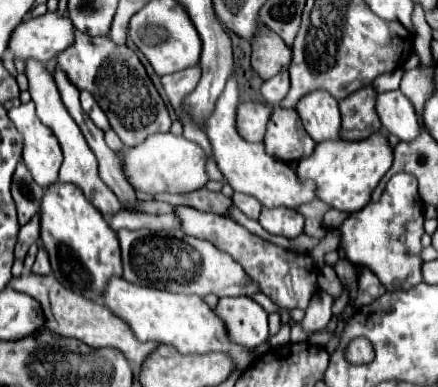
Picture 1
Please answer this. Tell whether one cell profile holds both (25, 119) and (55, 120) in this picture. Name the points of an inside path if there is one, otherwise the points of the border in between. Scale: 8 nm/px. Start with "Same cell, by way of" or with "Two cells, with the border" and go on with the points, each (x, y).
Two cells, with the border (32, 100), (36, 107), (37, 117), (51, 129), (62, 149), (63, 162), (58, 174), (58, 180)

